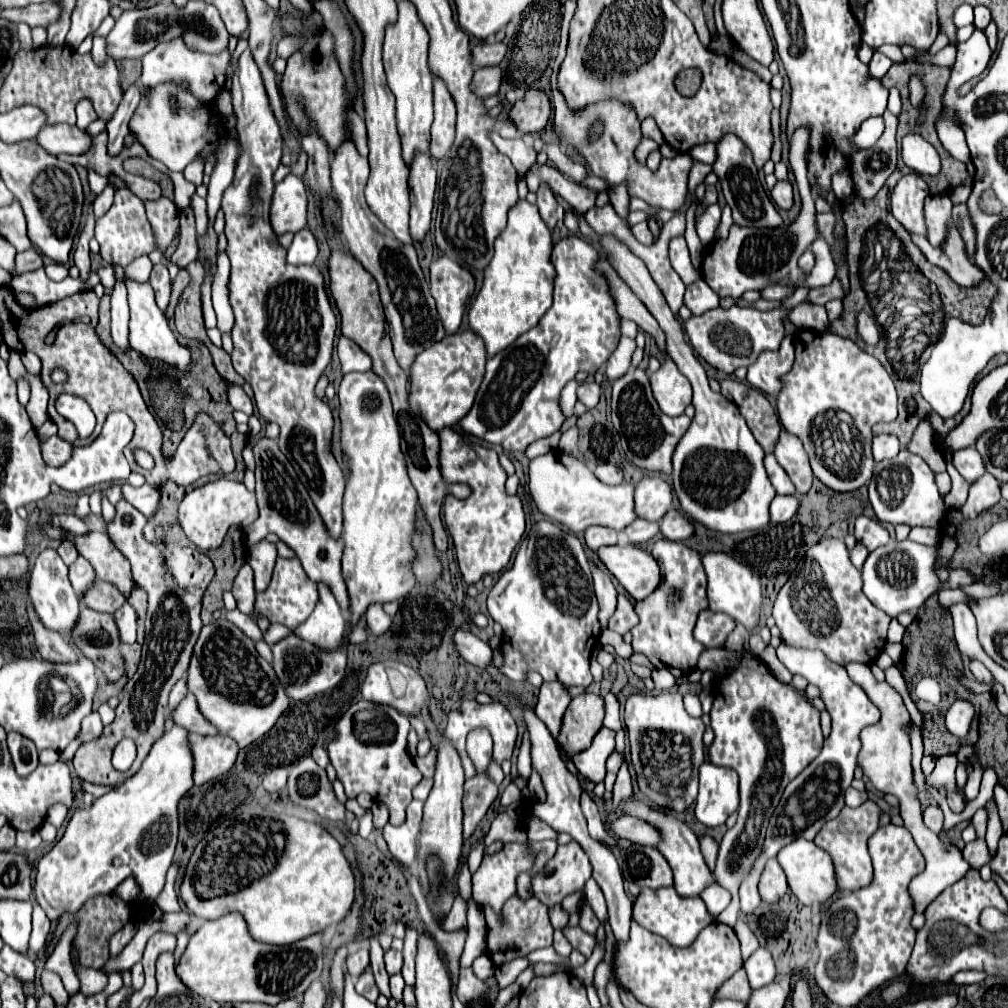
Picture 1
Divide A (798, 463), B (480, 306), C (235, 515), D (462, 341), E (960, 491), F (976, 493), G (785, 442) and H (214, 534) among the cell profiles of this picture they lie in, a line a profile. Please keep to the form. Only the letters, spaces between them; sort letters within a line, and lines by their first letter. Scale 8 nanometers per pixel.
A G
B
C H
D
E
F

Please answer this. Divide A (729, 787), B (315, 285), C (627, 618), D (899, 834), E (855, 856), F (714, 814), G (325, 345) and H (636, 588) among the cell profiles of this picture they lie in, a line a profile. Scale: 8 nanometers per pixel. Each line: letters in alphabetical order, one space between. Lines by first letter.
A F
B G
C
D
E
H

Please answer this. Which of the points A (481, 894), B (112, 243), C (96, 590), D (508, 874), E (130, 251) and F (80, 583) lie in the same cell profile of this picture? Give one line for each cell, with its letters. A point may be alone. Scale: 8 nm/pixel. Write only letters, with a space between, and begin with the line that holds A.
A D
B E
C
F

